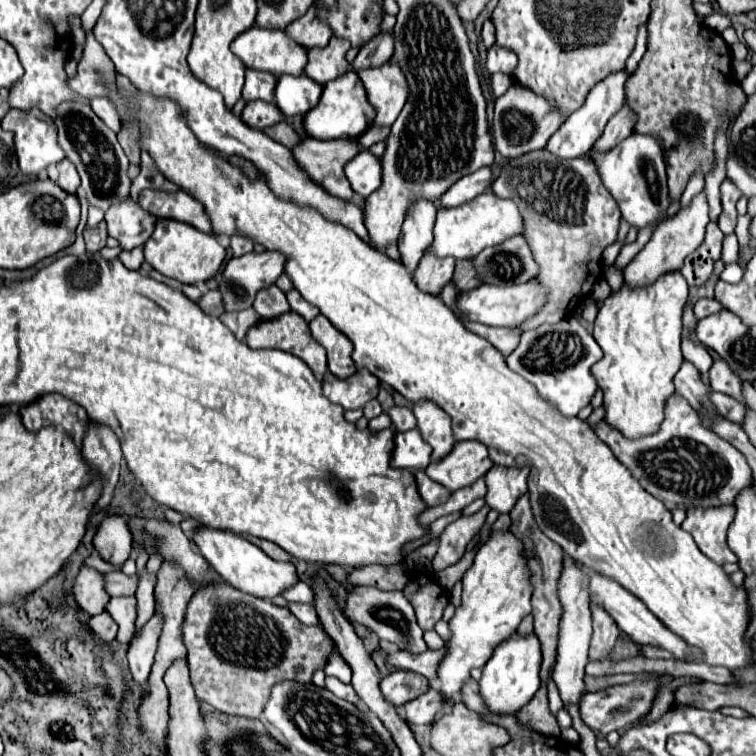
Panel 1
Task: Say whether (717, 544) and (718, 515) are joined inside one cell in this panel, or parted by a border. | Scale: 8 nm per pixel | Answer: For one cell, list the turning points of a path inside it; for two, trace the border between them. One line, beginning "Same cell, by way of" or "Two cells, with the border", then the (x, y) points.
Same cell, by way of (709, 534)

